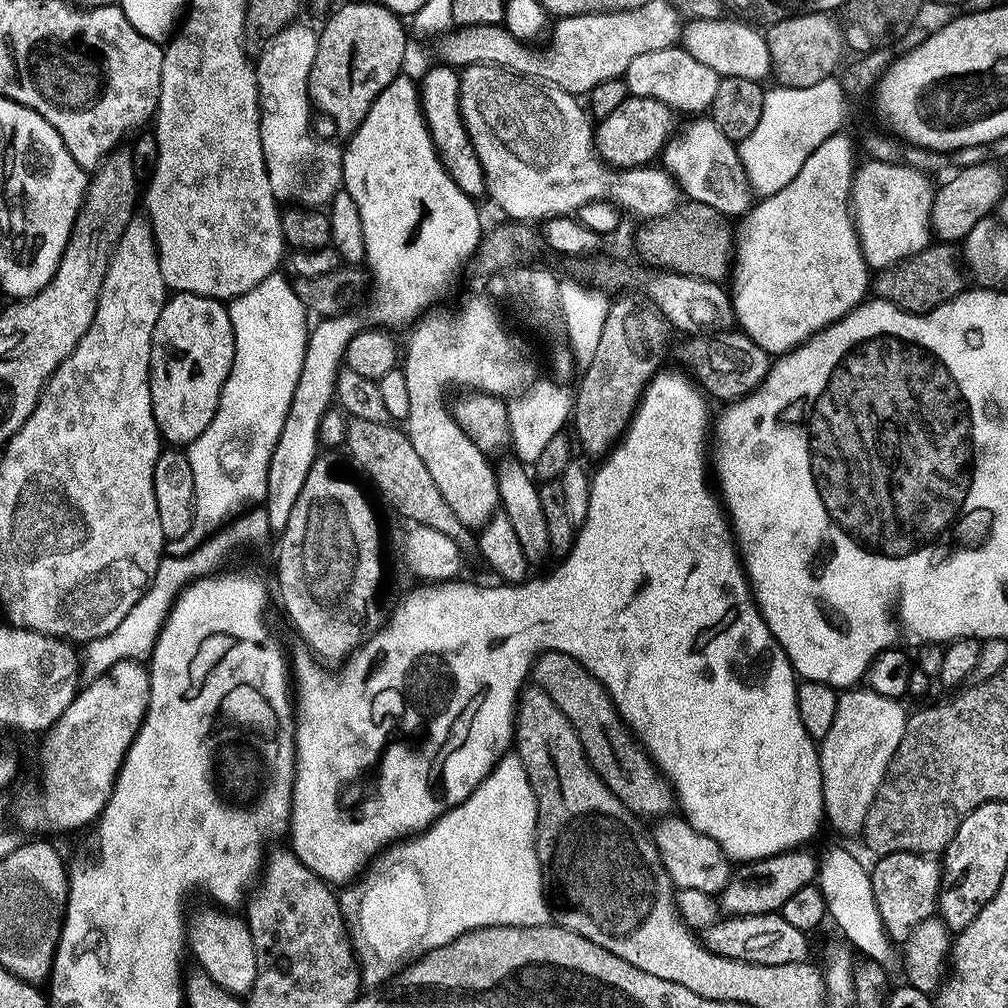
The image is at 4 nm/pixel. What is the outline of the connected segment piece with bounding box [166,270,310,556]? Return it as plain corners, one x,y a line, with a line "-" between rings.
283,271
272,272
254,290
227,301
230,326
234,326
234,362
220,395
220,405
206,430
193,444
187,445
190,474
194,474
194,498
196,513
190,530
181,540
170,540
166,544
169,556
190,555
201,542
225,521
249,506
259,505
268,493
268,471
274,448
282,434
286,414
302,374
304,351
308,345
310,313
304,303
294,294
292,280
283,276

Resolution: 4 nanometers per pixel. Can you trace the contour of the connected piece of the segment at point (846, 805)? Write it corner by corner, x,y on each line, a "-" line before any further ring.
856,686
851,690
841,691
838,695
838,710
834,710
834,723
826,733
826,738
819,741
820,773
822,774
822,794
824,795
824,816
832,823
836,832
844,836
863,833
866,822
866,810
870,810
870,802
874,802
874,794
878,794
878,786
888,773
888,763
898,750
898,742
902,742
902,734
906,730
909,713
904,712
905,705
894,698
882,698
882,694
874,694
867,686

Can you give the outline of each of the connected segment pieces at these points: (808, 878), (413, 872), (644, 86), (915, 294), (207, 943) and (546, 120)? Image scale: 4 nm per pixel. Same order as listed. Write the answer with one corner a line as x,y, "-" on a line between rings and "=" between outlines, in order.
808,850
780,852
777,856
741,863
735,869
728,885
718,894
719,911
728,916
779,912
782,902
786,902
795,892
802,890
802,886
817,879
817,857
812,857
804,851
=
501,756
497,764
492,765
490,775
473,790
470,798
438,817
429,828
413,835
407,842
391,845
390,850
371,865
368,874
368,881
356,904
354,932
358,943
354,951
363,979
367,983
369,980
372,986
383,985
406,962
476,928
542,926
549,923
553,914
546,899
544,876
540,873
540,863
536,857
536,799
519,756
=
673,46
666,50
653,50
651,54
638,54
625,70
622,84
628,87
631,95
654,98
682,114
700,114
714,102
720,80
720,75
698,62
683,46
=
952,242
929,243
927,248
909,260
900,260
888,268
879,269
870,280
870,292
875,299
890,302
904,312
929,312
950,302
965,288
966,272
962,267
962,252
=
224,910
216,912
200,912
191,917
186,928
186,940
190,945
190,952
196,955
199,967
222,990
232,996
247,997
254,986
256,977
256,947
252,941
252,931
243,919
236,914
229,914
=
470,64
460,72
460,113
462,122
468,131
470,142
478,154
478,162
482,162
484,171
484,187
487,195
492,195
492,200
505,212
508,220
523,220
525,222
545,222
553,216
569,216
576,214
580,207
587,203
598,203
608,201
615,205
621,213
629,212
632,216
637,216
637,221
647,222
657,220
659,216
665,216
674,211
677,204
681,203
682,192
675,180
668,175
667,171
660,166
645,166
642,168
614,168
604,163
596,150
596,137
594,135
593,121
588,121
588,116
584,113
581,101
577,97
570,95
566,90
562,90
553,84
537,82
526,76
517,76
515,72
507,68
498,68
494,64

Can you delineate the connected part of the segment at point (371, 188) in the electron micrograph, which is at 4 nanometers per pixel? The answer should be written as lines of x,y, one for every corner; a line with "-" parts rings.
407,74
397,76
386,90
382,90
382,94
378,94
378,98
374,98
374,106
370,106
366,118
362,118
362,126
358,126
354,135
347,137
343,154
342,188
358,206
362,234
366,234
366,268
371,283
372,280
376,283
372,309
368,312
372,320
369,321
379,322
388,330
397,330
403,324
419,321
431,304
443,298
444,291
463,270
464,263
475,257
482,235
480,216
472,205
475,204
473,197
466,195
444,169
420,104
417,81
411,80

